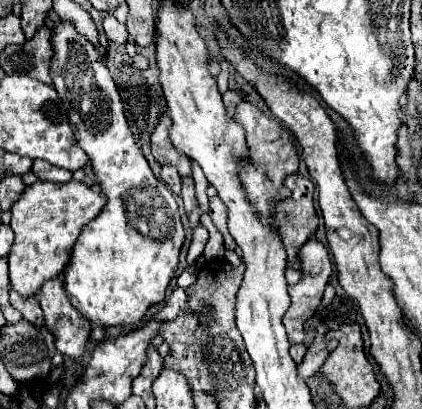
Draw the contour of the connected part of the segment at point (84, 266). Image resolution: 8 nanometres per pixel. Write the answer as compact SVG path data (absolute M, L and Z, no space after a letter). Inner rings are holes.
M61 20L59 24L53 26L51 44L55 50L51 58L51 66L49 66L53 88L59 92L67 108L77 144L89 156L95 178L101 186L101 192L107 198L107 204L101 210L101 214L93 218L81 230L81 236L73 244L71 260L65 268L65 290L69 294L71 304L81 314L89 316L89 320L95 324L101 324L101 326L137 324L145 316L151 304L157 304L165 298L165 290L179 264L179 250L181 250L185 234L183 234L183 224L177 210L177 202L173 194L169 192L169 188L165 188L165 184L161 184L153 176L147 158L135 144L133 132L123 112L119 90L107 66L103 64L97 48L85 36L81 36L75 30L75 26L67 20Z

